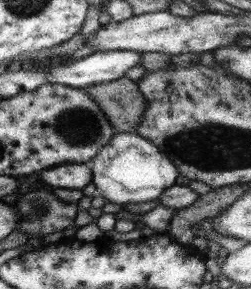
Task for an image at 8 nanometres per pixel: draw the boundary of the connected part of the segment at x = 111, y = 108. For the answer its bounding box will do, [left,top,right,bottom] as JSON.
[80,76,146,134]

